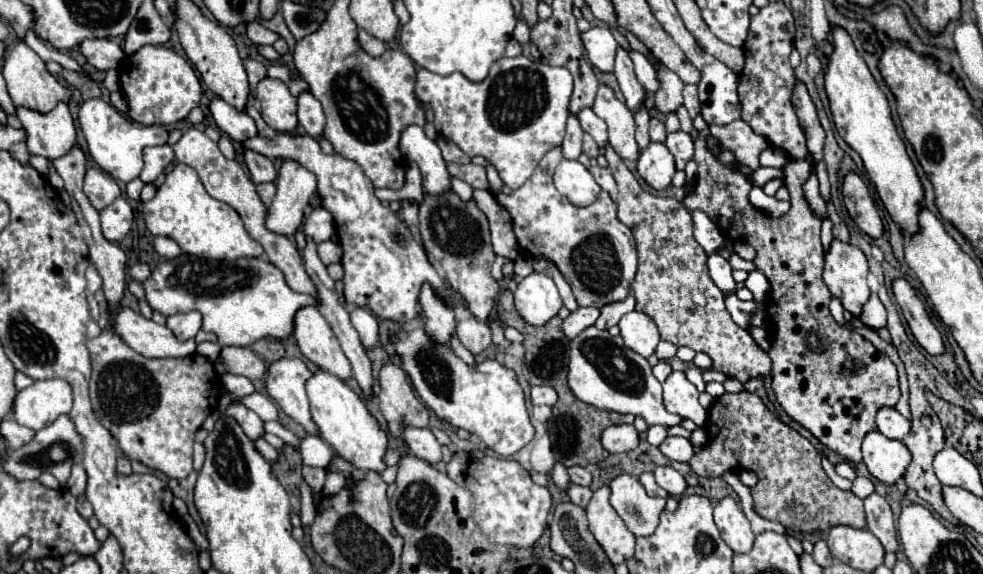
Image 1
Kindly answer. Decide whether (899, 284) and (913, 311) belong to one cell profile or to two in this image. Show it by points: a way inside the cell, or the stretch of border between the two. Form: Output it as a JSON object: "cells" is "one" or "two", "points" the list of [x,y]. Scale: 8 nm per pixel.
{"cells":"one","points":[[906,298]]}

